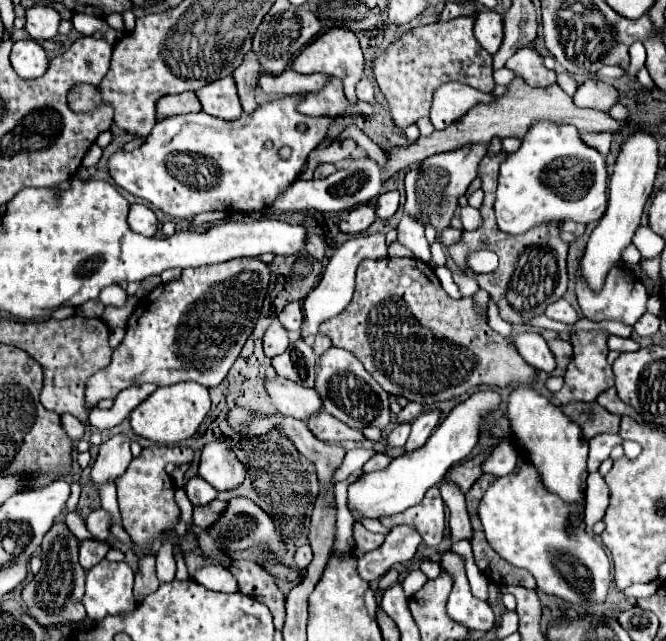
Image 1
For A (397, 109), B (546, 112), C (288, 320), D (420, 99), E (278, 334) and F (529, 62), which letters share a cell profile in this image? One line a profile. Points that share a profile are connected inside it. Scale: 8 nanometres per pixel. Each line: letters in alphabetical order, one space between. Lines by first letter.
A D
B
C
E
F

